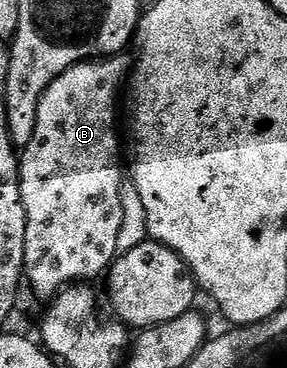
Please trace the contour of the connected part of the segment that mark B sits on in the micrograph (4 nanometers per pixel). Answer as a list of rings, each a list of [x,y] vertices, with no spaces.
[[[112,56],[109,58],[97,58],[86,62],[78,62],[70,66],[39,98],[37,104],[37,128],[33,128],[33,140],[29,140],[27,146],[22,147],[19,160],[19,179],[21,180],[21,200],[25,204],[25,260],[23,261],[23,273],[26,285],[31,285],[31,290],[39,298],[54,299],[63,293],[72,284],[87,284],[98,274],[106,275],[110,271],[117,255],[117,235],[120,233],[122,222],[121,186],[125,179],[125,166],[119,163],[119,130],[115,127],[115,105],[119,102],[119,89],[124,89],[129,75],[133,69],[132,59],[127,56]]]

